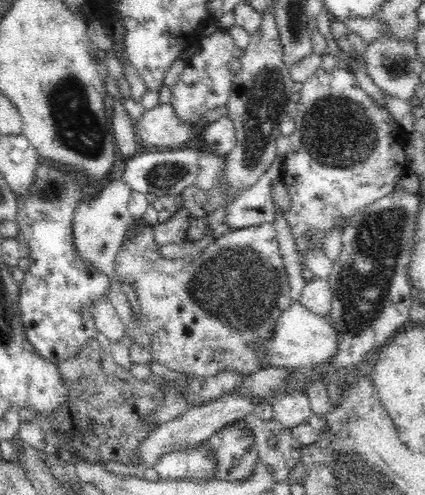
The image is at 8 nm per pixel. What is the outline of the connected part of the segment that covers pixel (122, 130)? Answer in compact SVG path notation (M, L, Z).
M114 100L112 110L112 135L116 146L118 146L118 152L122 152L124 156L132 157L141 148L134 127L135 120L124 107L124 101Z

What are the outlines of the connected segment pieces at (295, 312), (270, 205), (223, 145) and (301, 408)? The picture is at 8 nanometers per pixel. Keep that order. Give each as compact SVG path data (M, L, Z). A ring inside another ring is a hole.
M290 302L288 308L282 310L282 314L276 320L276 328L262 346L266 354L262 361L266 366L284 367L287 369L314 368L320 364L328 364L334 360L338 352L338 334L334 331L332 323L324 317L318 316L309 308L298 302Z
M281 152L254 186L239 193L226 206L224 224L228 224L234 231L273 223L277 207L273 201L270 184L281 180L282 168L284 155Z
M229 115L222 116L201 129L205 148L214 155L227 155L237 143L235 124Z
M300 390L276 395L272 398L271 405L272 420L290 430L300 424L308 423L313 413L308 395Z

